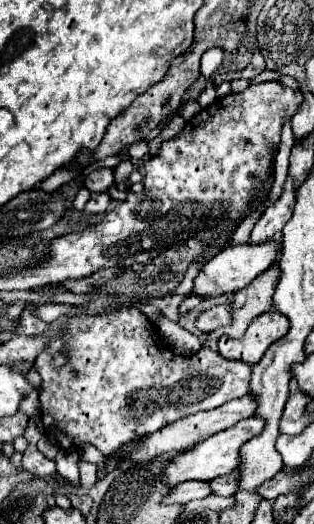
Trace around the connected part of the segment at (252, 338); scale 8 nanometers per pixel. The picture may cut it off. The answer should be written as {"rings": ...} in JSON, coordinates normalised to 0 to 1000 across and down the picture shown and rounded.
{"rings":[[[847,594],[803,609],[777,643],[732,647],[707,639],[694,651],[694,670],[720,685],[752,685],[809,697],[834,685],[834,677],[873,651],[898,647],[917,635],[917,628],[924,628],[917,605],[904,605],[885,594]]]}

